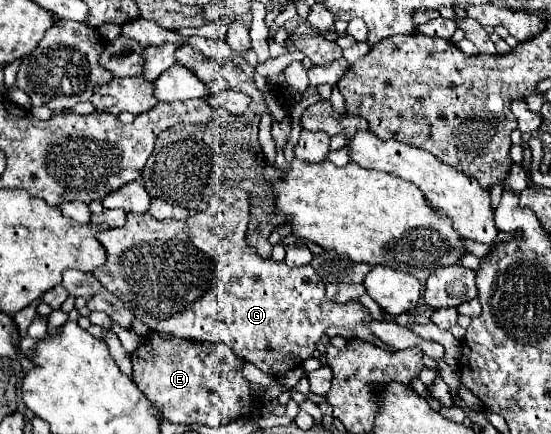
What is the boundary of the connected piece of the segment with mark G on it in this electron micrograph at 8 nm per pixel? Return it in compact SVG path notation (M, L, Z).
M221 189L213 197L207 211L187 221L157 221L149 213L129 213L123 227L97 233L99 243L107 249L107 263L93 271L95 279L117 295L151 331L181 339L225 343L237 351L237 355L273 377L301 367L303 361L313 355L327 327L353 329L363 321L363 307L359 301L335 303L325 297L325 283L311 265L287 267L283 261L261 259L257 255L245 239L251 199L243 189Z

